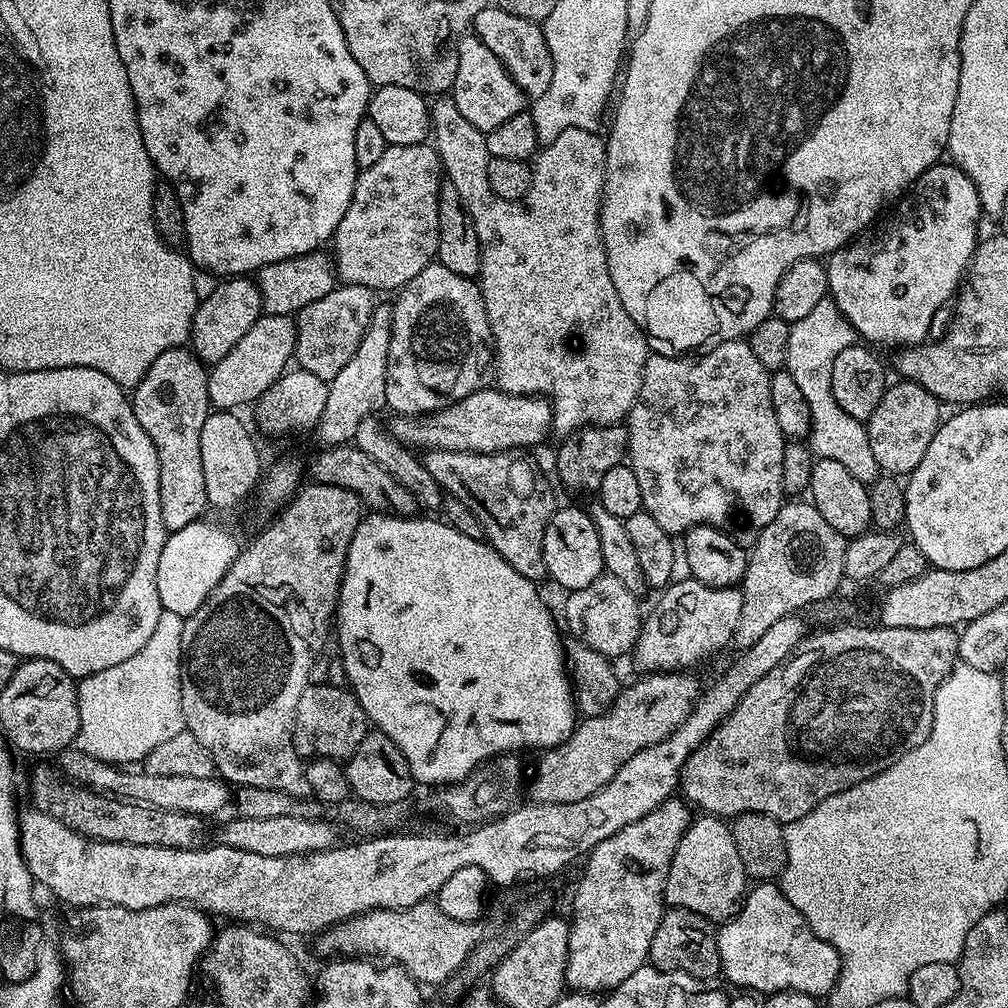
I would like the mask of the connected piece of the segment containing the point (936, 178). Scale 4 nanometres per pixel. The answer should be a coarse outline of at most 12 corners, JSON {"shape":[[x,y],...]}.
{"shape":[[937,162],[827,257],[830,299],[876,346],[962,287],[982,209]]}

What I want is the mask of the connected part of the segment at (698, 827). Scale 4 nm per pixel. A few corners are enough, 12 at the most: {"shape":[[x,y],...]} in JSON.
{"shape":[[700,814],[674,850],[664,899],[713,922],[740,911],[731,827]]}

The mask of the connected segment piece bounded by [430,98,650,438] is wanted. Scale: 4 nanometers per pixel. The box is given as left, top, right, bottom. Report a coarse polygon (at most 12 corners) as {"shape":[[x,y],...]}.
{"shape":[[451,98],[434,147],[468,209],[494,384],[552,432],[618,424],[648,337],[600,233],[606,140],[562,130],[523,201]]}

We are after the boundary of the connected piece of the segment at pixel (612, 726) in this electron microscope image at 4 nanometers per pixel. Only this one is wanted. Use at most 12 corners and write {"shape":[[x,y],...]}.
{"shape":[[688,670],[641,675],[581,719],[527,781],[538,804],[582,802],[686,722]]}

